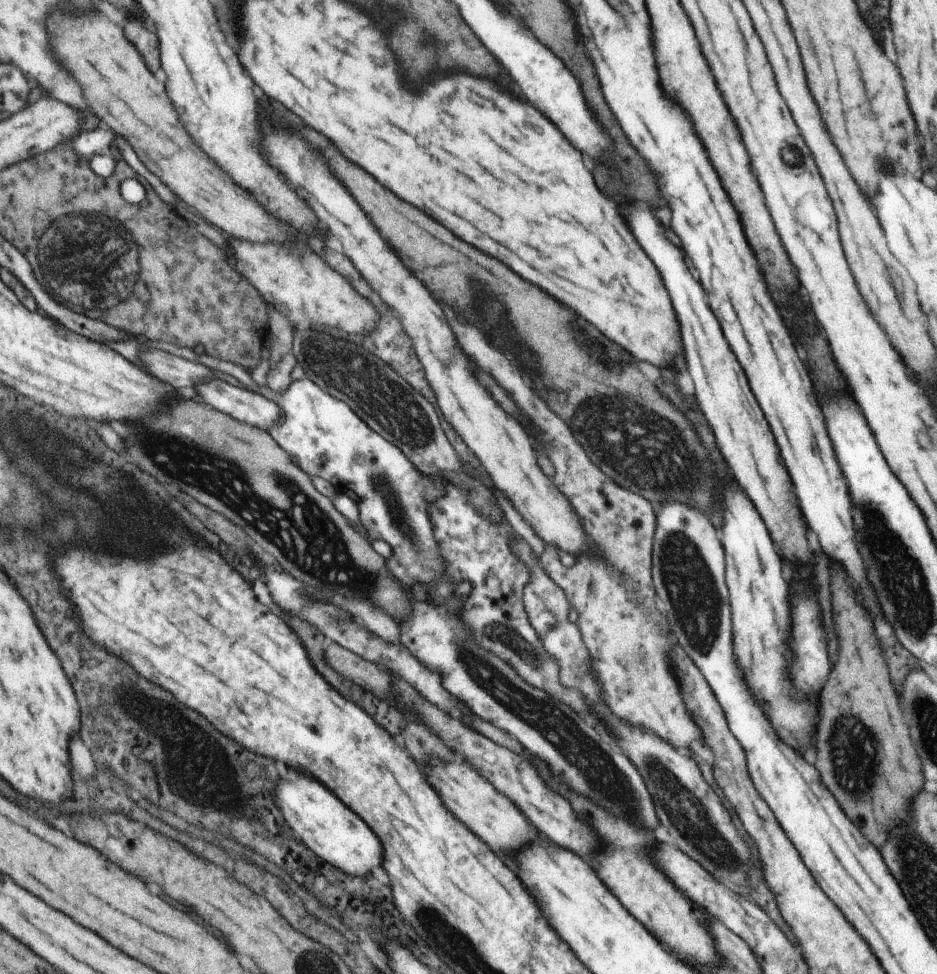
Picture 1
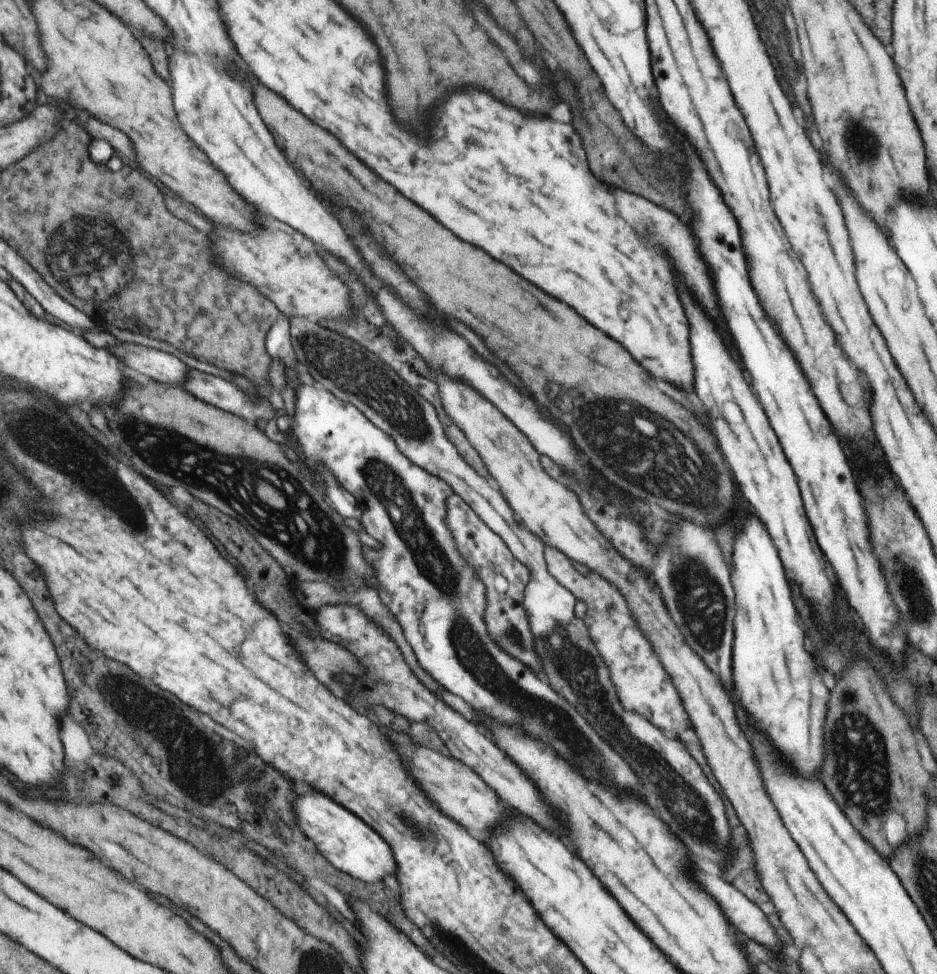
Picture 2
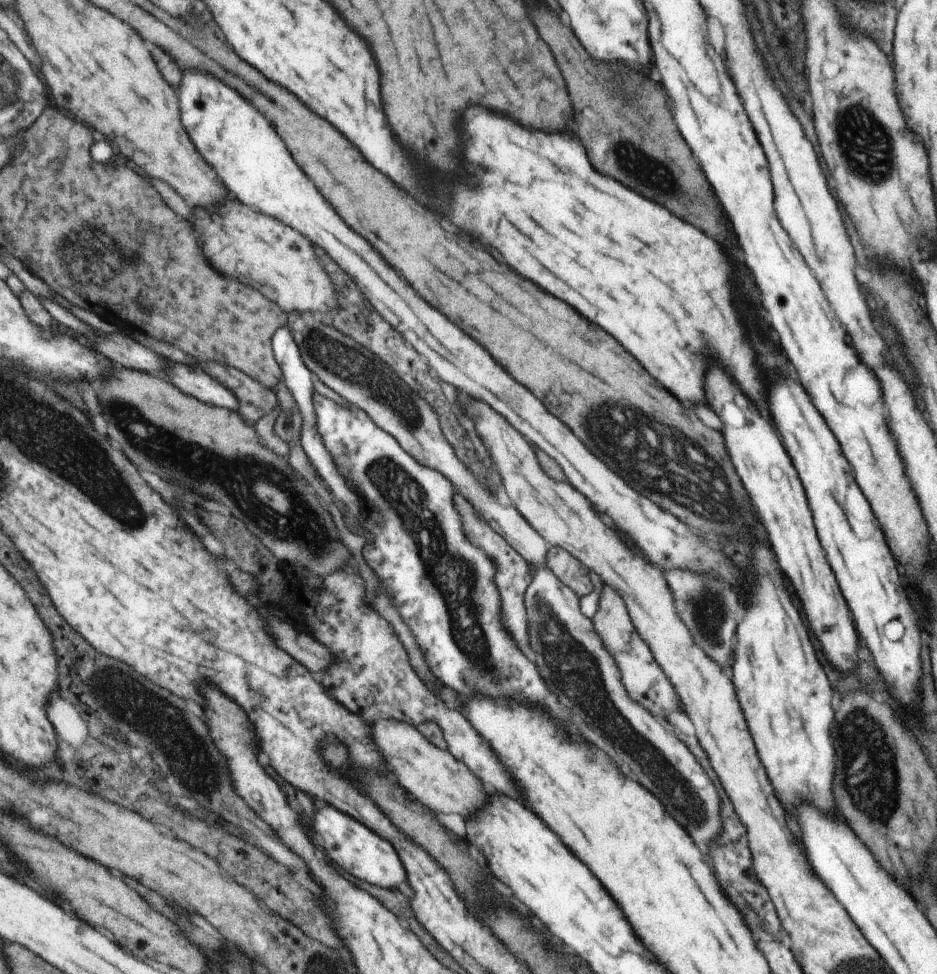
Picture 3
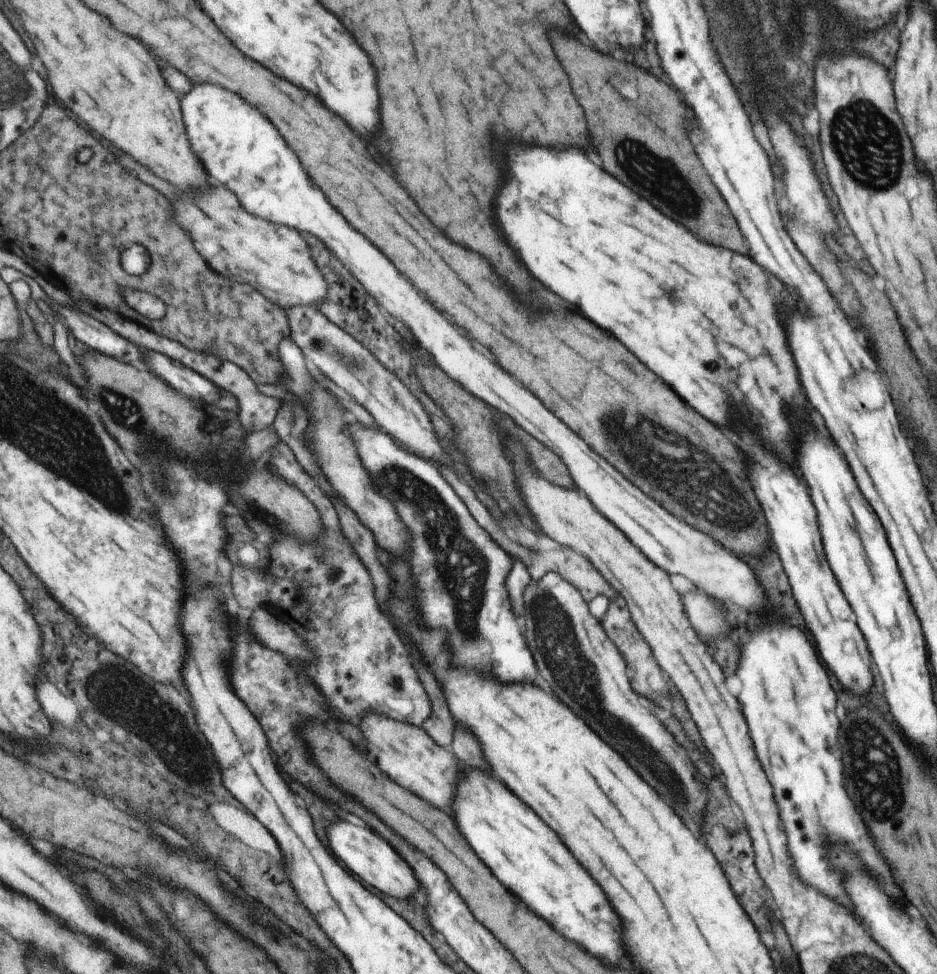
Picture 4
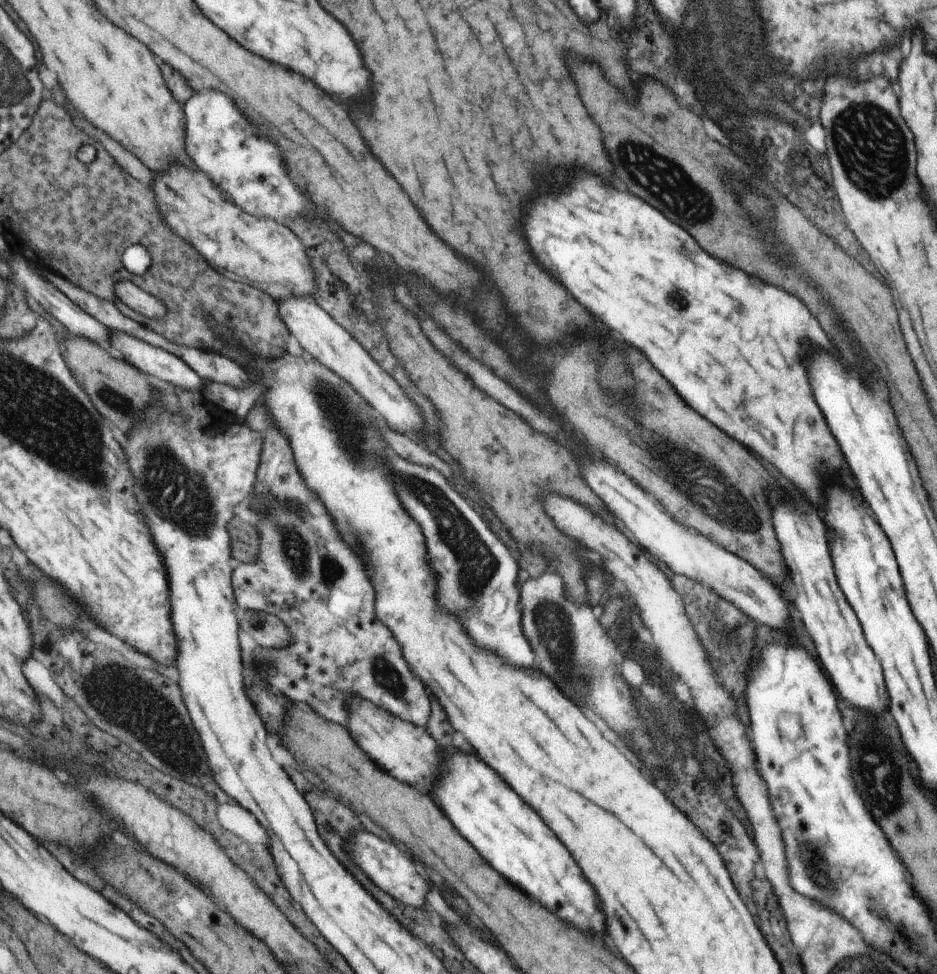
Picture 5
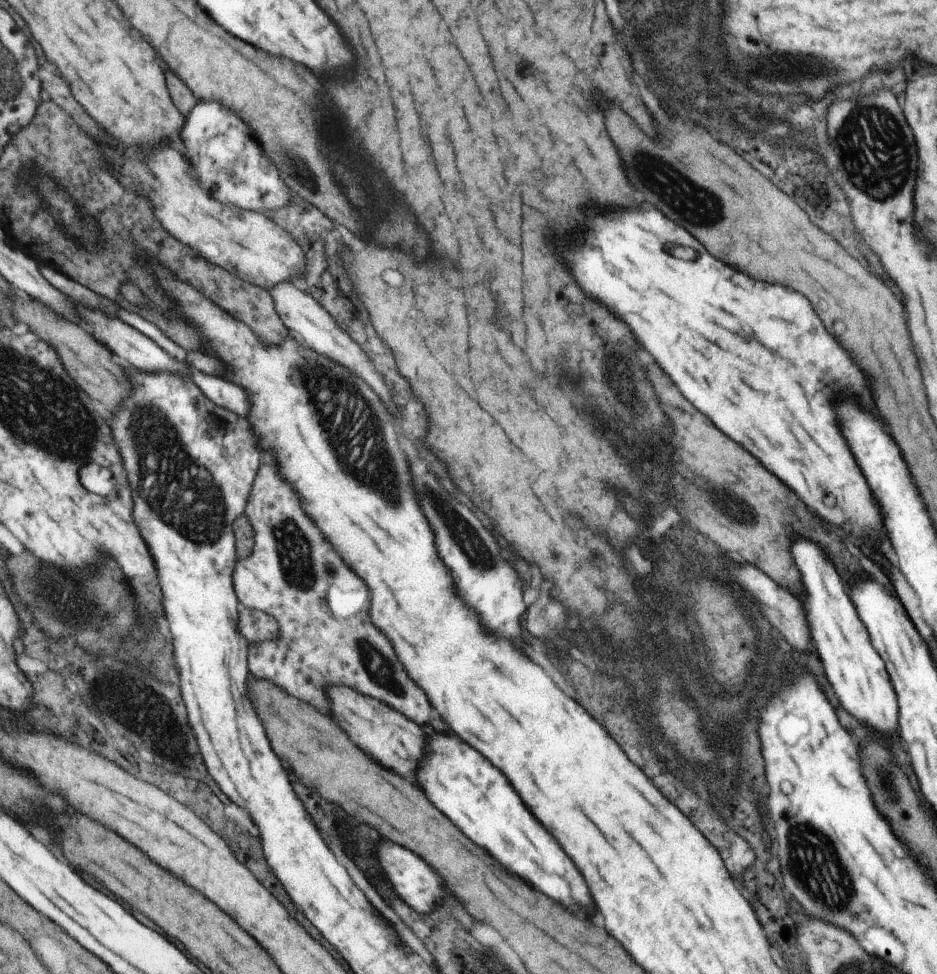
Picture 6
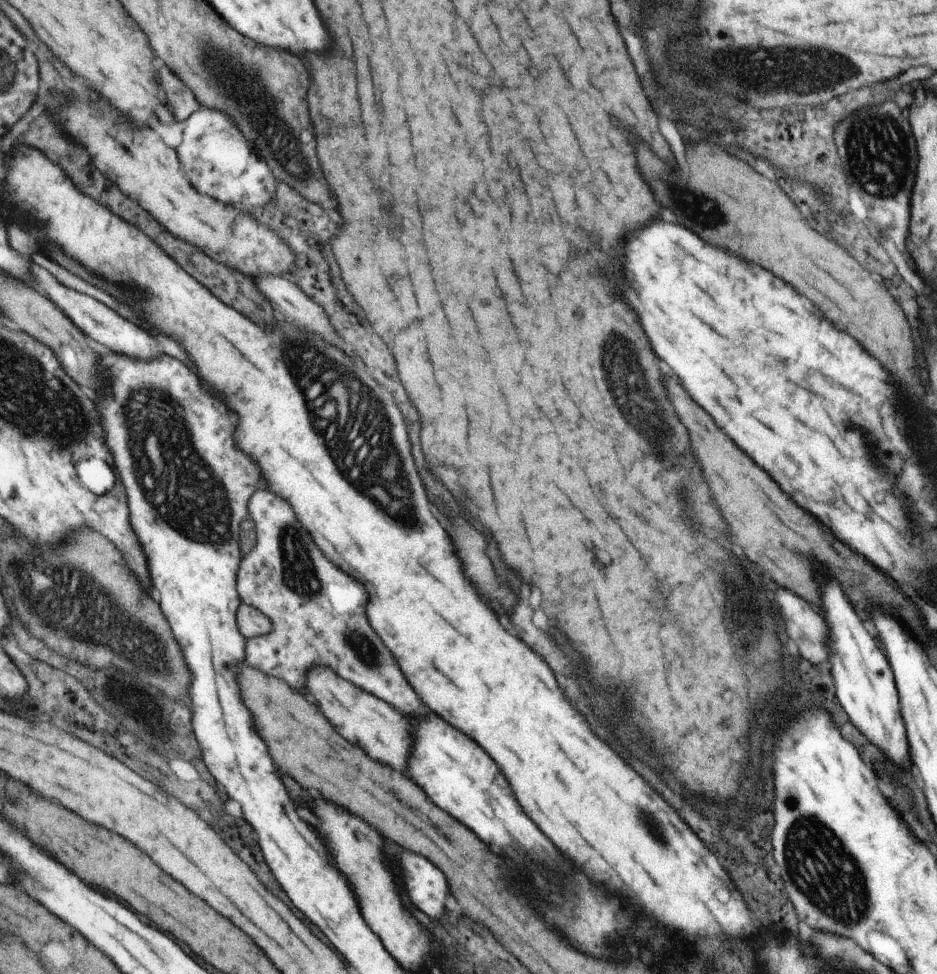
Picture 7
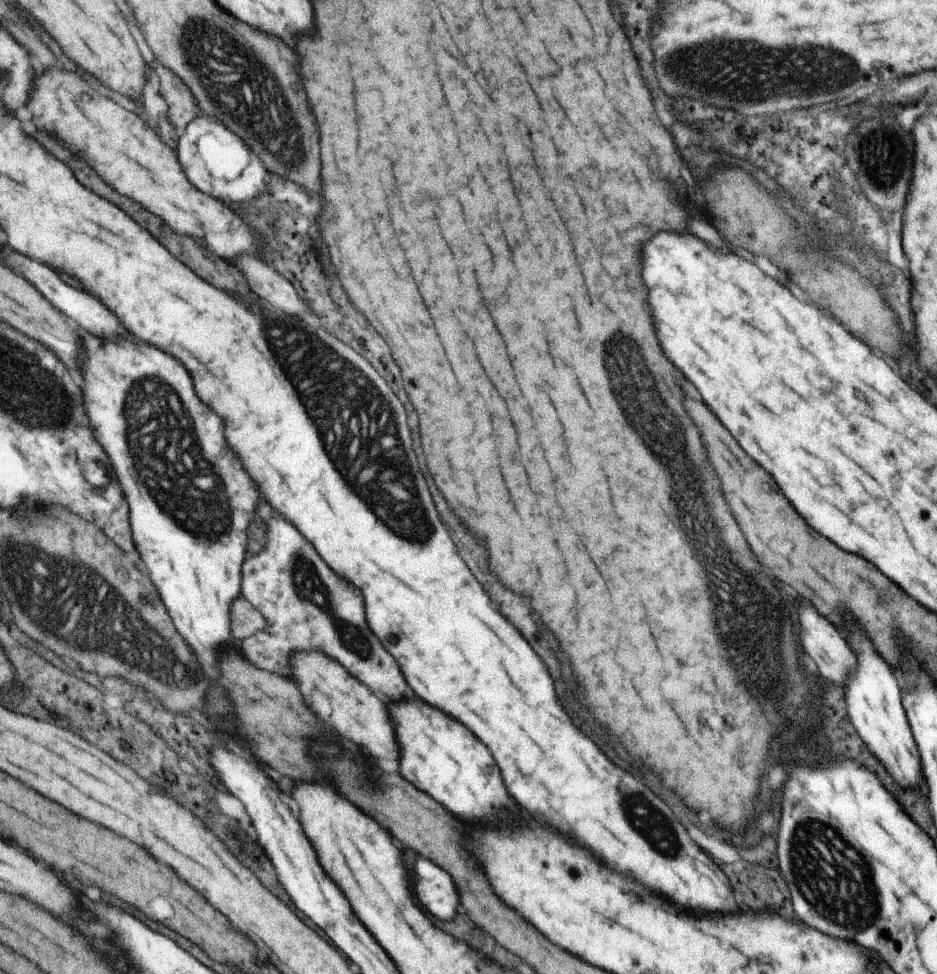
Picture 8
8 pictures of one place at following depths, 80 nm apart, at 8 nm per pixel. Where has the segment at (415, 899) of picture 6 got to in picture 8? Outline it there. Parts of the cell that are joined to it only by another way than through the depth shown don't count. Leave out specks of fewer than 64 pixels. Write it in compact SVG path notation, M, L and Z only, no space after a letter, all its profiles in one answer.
M417 858L413 866L415 896L439 920L453 920L457 914L457 892L447 872L437 868L425 858Z

